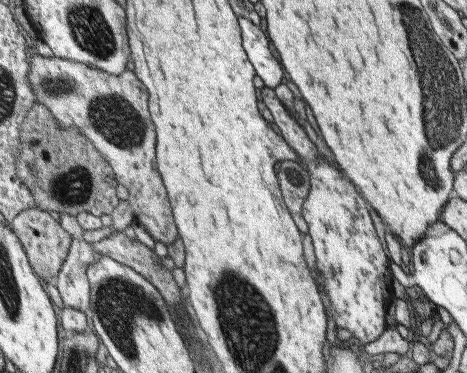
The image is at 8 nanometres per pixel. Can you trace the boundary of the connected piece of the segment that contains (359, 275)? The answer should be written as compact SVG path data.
M261 86L262 103L268 108L272 116L272 124L276 130L283 137L288 145L296 153L299 158L303 160L301 165L305 168L311 178L309 178L309 194L303 201L303 208L301 208L301 216L307 224L307 234L313 240L313 250L315 250L315 270L319 272L319 284L323 285L323 296L329 302L329 312L339 328L344 328L350 331L351 336L359 340L361 344L365 345L372 341L385 330L385 302L392 298L389 294L391 288L391 274L387 268L387 256L379 244L379 238L375 236L371 218L367 214L367 206L365 200L357 194L355 186L351 182L347 182L341 172L337 172L335 168L331 168L329 164L325 164L321 158L317 162L317 150L315 146L309 142L309 138L305 136L305 132L301 130L301 126L295 124L295 120L287 114L287 110L281 106L281 102L275 98L273 90L269 87Z

